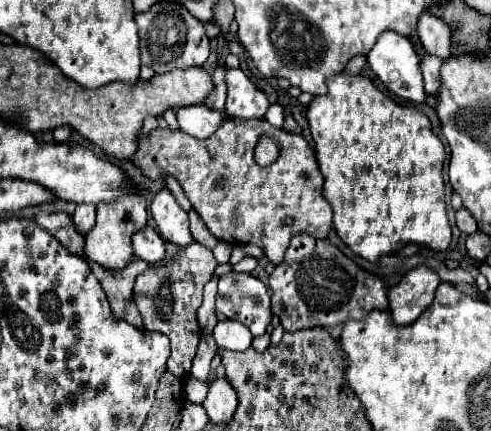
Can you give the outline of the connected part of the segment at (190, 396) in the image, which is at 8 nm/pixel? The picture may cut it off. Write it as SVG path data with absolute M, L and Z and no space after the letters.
M190 379L184 385L184 393L186 393L186 399L190 403L202 403L204 397L206 397L206 383L204 381L196 381L196 379Z

